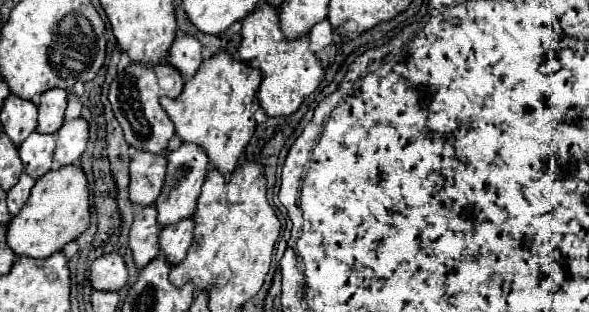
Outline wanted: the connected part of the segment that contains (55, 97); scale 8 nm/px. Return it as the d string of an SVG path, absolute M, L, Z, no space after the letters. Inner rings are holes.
M47 90L39 98L39 134L55 134L63 126L63 112L67 108L67 92L65 90Z

